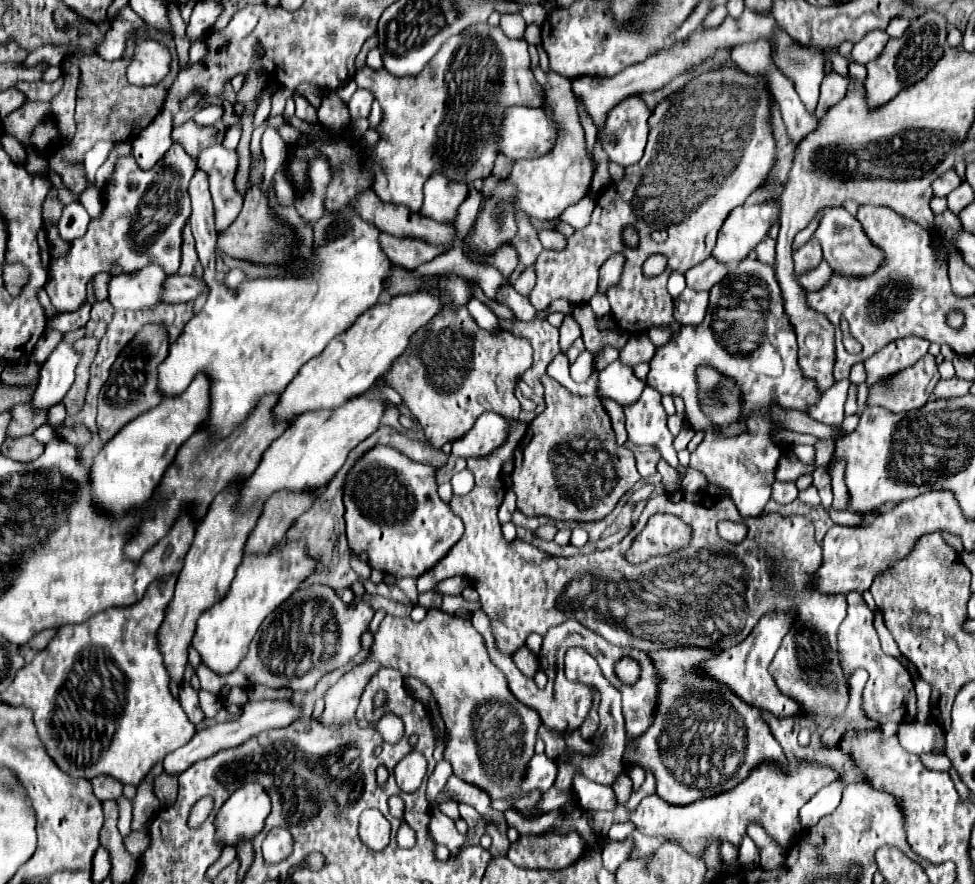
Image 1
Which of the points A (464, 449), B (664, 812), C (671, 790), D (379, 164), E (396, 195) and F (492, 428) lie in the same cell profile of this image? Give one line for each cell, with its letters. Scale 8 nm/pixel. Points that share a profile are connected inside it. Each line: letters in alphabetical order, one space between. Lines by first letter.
A F
B
C
D E

